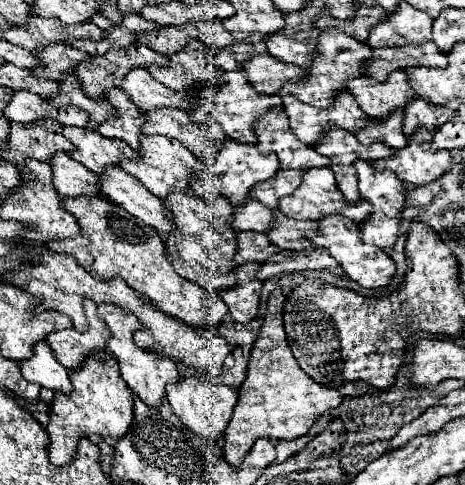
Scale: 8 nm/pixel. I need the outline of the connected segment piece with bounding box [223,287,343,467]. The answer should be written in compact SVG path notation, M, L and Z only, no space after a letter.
M277 287L269 297L267 315L259 331L259 339L253 343L247 379L239 389L237 407L225 431L223 453L225 461L233 467L239 467L243 463L243 457L249 453L257 439L267 437L271 441L293 441L297 437L303 437L325 411L335 409L343 403L343 395L337 389L315 383L297 365L283 329L283 305L285 295L283 289Z

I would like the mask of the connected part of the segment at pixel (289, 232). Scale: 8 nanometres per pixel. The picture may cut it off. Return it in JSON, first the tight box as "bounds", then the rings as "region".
{"bounds":[267,209,317,251],"region":[[[275,209],[279,217],[277,227],[267,233],[267,237],[279,247],[279,249],[291,249],[291,251],[307,251],[313,249],[315,245],[305,237],[305,231],[317,231],[315,221],[295,221],[285,217],[279,209]]]}

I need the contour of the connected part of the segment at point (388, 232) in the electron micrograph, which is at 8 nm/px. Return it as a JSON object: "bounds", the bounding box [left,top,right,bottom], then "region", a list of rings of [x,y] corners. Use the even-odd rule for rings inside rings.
{"bounds":[355,161,407,249],"region":[[[357,161],[355,169],[359,173],[359,191],[361,197],[367,199],[373,205],[373,215],[359,227],[363,241],[373,243],[381,249],[391,249],[399,237],[399,225],[401,225],[401,211],[405,205],[405,193],[407,185],[395,177],[391,171],[377,171],[367,161]]]}

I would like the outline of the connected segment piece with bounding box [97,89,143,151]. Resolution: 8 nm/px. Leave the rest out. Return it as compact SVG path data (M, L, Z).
M111 89L107 91L105 97L119 113L119 117L109 119L107 123L99 125L99 133L103 137L113 137L113 139L121 139L125 141L131 149L139 149L139 137L141 137L141 127L143 127L143 113L141 109L127 99L127 95L123 93L123 89Z

